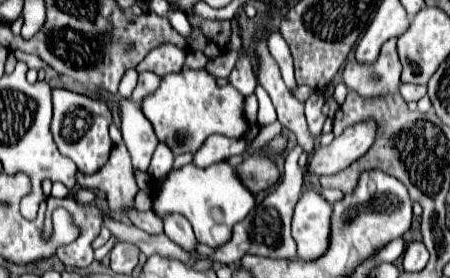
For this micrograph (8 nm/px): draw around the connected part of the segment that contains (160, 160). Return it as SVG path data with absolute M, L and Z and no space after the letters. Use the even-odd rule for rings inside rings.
M160 142L158 148L156 148L156 152L154 152L154 156L152 156L152 164L150 164L150 168L148 168L148 174L150 174L154 180L164 178L164 176L172 170L172 164L174 164L174 154L172 154L172 150L170 150L164 142Z

